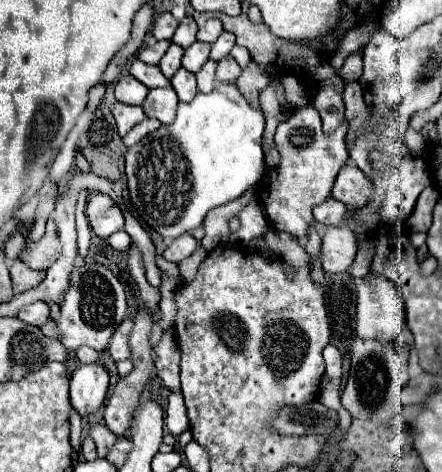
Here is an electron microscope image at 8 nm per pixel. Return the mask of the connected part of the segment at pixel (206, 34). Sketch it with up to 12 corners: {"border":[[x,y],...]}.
{"border":[[220,19],[198,29],[198,41],[214,43],[222,33]]}

